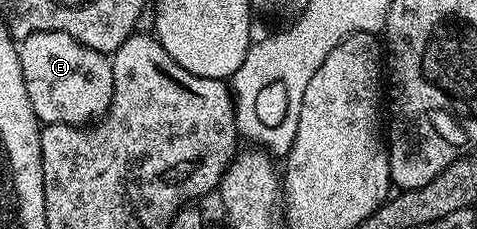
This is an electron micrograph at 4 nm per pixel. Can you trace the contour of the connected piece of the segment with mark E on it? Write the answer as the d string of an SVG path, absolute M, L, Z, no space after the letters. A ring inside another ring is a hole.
M35 31L19 40L20 64L22 77L26 81L26 97L30 97L30 105L41 124L71 123L73 125L88 125L99 120L108 112L112 100L112 61L103 51L90 49L80 43L70 33L61 31Z

